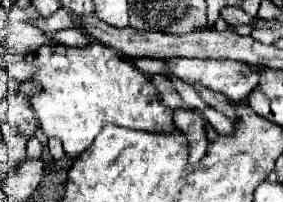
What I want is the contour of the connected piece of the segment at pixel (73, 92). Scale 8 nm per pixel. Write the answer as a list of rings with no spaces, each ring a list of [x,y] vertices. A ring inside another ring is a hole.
[[[89,42],[85,48],[43,44],[37,48],[35,60],[37,72],[33,80],[39,82],[41,92],[31,96],[31,108],[35,110],[45,136],[61,138],[63,148],[71,158],[85,152],[107,122],[147,132],[173,130],[173,112],[155,98],[151,80],[113,48],[99,42]]]

